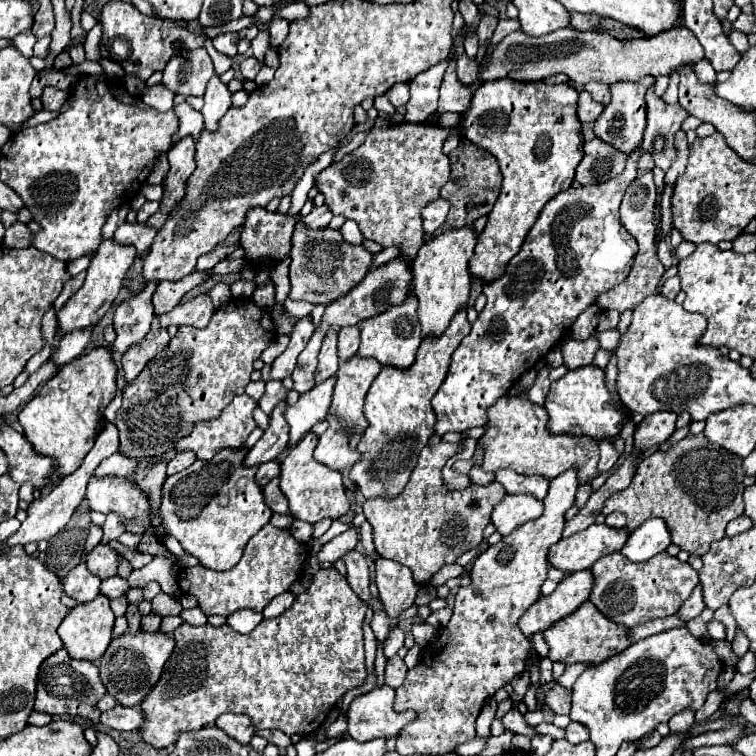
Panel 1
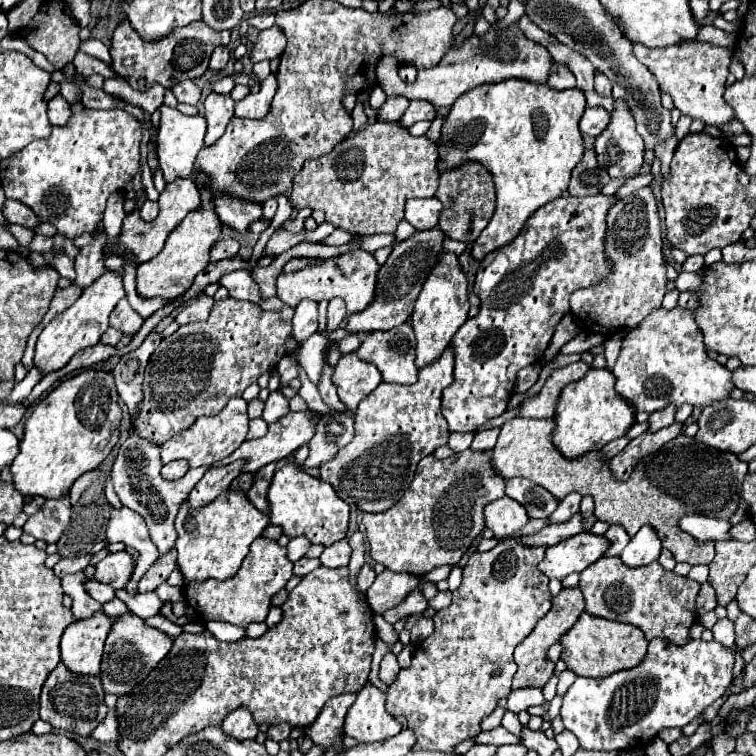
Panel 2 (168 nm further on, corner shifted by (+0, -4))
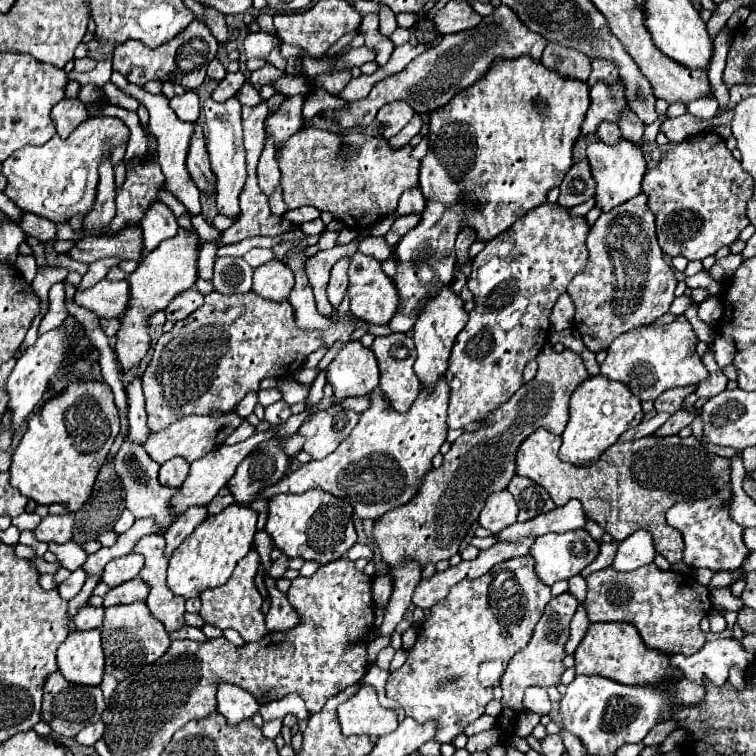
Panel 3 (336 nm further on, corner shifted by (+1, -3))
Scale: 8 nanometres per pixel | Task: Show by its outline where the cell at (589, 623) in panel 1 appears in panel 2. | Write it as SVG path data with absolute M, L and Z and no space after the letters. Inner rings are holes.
M582 613L574 627L564 633L560 641L564 647L562 661L568 665L570 671L584 677L606 677L622 669L632 669L644 659L648 649L648 641L640 629L628 623L590 617L588 613Z

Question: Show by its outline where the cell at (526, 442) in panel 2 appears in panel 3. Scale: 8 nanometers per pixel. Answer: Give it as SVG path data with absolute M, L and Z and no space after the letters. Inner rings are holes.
M537 428L517 450L515 474L527 476L543 486L557 506L565 506L571 498L577 498L583 504L585 514L619 542L639 528L649 530L653 534L655 550L671 564L677 564L683 558L683 536L667 524L667 510L679 500L699 500L717 494L729 484L731 474L731 460L717 456L711 450L705 454L705 446L695 436L683 440L679 436L647 436L625 444L613 444L589 466L561 462L557 450L559 436L547 428Z

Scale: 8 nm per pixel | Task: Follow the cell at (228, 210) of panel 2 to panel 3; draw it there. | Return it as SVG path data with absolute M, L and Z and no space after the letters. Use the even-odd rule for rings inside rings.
M199 124L195 126L195 136L191 138L191 148L189 148L189 156L187 156L187 170L203 194L215 192L217 180L215 180L215 174L209 166L207 150L203 144L203 130Z

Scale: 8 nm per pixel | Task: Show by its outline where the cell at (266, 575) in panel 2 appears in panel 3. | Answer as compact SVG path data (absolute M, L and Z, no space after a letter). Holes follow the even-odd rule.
M255 548L249 550L249 554L239 560L233 576L229 578L229 582L225 582L223 586L217 586L217 588L207 588L201 592L201 612L199 616L211 624L211 626L217 626L221 630L225 628L233 628L237 630L245 642L255 642L259 638L263 638L267 634L267 628L265 628L265 616L261 612L261 604L263 604L263 596L255 584L255 576L259 572L259 566L261 566L261 556Z

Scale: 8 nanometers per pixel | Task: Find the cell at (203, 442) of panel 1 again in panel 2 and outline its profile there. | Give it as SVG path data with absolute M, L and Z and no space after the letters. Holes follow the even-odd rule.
M236 397L236 399L230 399L230 403L218 415L200 417L188 429L176 433L170 441L166 441L160 447L162 449L162 453L160 453L162 463L170 463L170 461L176 461L176 459L186 459L190 463L190 467L202 467L202 465L210 465L214 461L220 461L220 459L228 457L246 439L246 433L248 433L246 407L248 407L248 403L242 397Z

